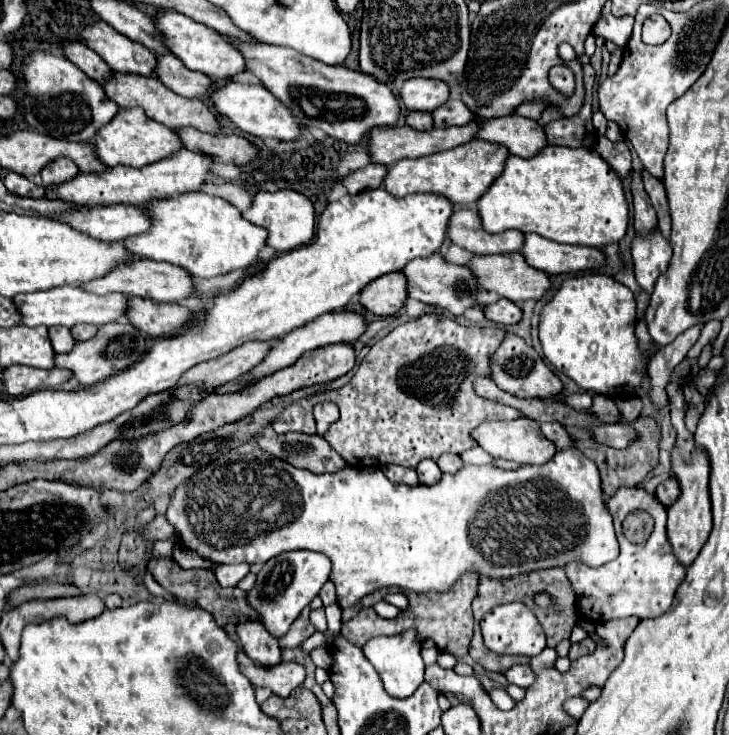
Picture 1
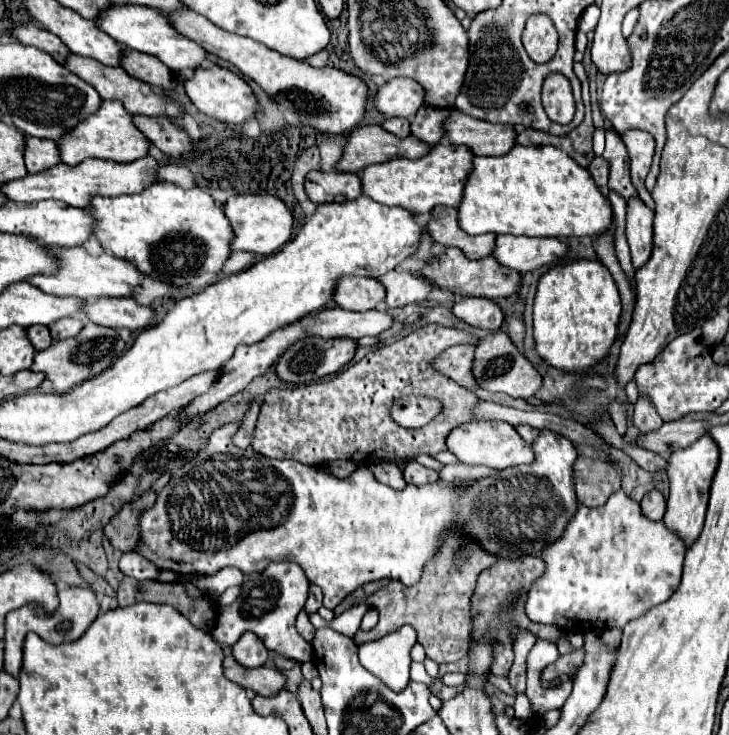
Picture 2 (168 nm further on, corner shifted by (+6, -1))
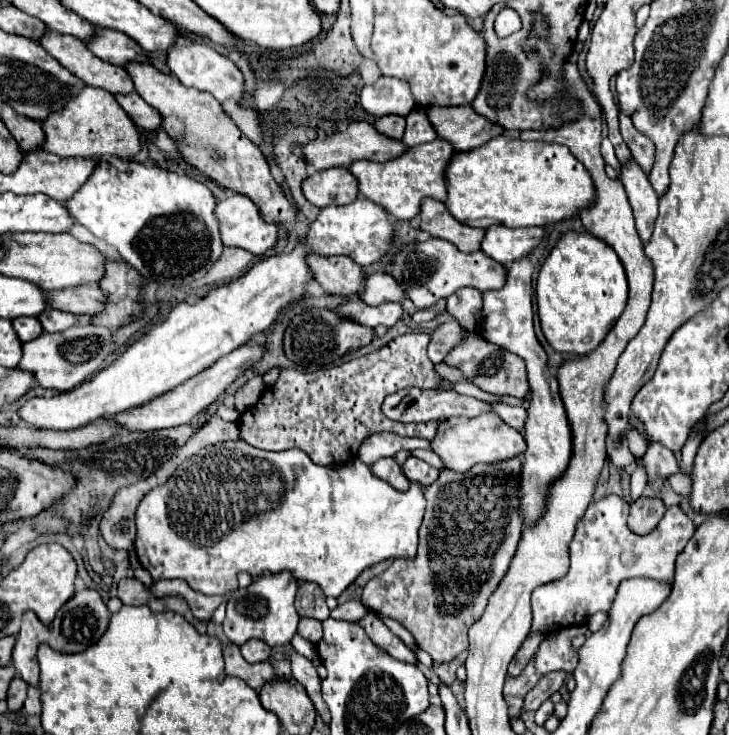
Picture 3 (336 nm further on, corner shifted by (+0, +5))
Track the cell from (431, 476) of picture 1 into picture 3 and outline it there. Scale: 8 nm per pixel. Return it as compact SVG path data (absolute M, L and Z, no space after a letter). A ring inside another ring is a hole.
M409 457L403 463L401 469L403 469L403 473L407 475L409 481L419 481L425 487L429 487L431 483L435 483L435 479L439 477L439 469L431 467L429 463L425 463L421 459L415 459L415 457Z

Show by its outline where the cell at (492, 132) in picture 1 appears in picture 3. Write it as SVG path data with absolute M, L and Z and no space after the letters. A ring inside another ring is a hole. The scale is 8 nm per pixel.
M471 105L427 107L427 115L437 135L453 143L455 151L475 149L505 133L497 123L489 123L483 115L477 115Z

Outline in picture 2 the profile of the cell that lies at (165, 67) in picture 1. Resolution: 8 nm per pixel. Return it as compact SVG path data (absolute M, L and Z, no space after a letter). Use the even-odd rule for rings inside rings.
M125 49L125 53L121 53L121 69L125 69L125 73L131 77L161 89L171 89L175 85L173 73L165 65L161 65L155 57L135 49Z

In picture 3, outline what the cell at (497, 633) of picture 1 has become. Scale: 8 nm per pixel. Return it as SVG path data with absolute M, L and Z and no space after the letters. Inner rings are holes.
M587 625L567 627L557 633L557 639L543 639L541 647L537 649L533 657L535 669L541 675L551 673L551 671L573 673L577 665L577 649L571 647L571 639L577 635L583 635L585 631L587 631Z

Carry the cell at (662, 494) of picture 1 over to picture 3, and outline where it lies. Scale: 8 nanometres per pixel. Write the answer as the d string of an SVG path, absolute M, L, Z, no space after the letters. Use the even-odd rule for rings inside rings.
M639 497L635 503L631 503L631 515L629 515L629 527L637 535L647 535L651 529L657 527L661 517L665 515L667 507L663 499L659 497Z

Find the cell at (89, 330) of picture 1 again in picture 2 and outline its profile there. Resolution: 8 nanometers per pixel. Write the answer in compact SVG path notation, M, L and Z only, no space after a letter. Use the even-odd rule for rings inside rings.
M63 317L63 319L49 325L49 333L55 341L69 339L69 337L77 335L81 329L83 329L83 321L79 317Z

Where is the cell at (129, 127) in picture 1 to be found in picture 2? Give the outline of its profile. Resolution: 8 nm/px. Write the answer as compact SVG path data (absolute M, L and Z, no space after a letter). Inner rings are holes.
M101 101L99 109L93 115L87 115L77 127L67 131L63 137L59 137L57 145L59 145L61 161L67 165L77 165L89 157L131 163L135 159L145 157L151 147L147 137L133 125L131 115L125 113L125 107L117 101Z

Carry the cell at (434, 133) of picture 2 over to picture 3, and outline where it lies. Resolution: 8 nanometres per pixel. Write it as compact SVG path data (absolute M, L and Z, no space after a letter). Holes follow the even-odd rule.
M415 109L407 115L407 129L403 135L403 143L407 147L431 143L437 139L437 133L431 127L431 121L427 119L427 113L423 109Z

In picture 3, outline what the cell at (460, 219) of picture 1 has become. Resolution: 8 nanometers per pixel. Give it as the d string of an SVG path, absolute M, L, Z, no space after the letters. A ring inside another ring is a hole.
M423 199L419 215L421 215L421 231L427 231L433 237L455 243L459 247L459 251L463 251L463 253L475 253L481 249L485 231L459 223L447 211L445 203L435 201L435 199Z

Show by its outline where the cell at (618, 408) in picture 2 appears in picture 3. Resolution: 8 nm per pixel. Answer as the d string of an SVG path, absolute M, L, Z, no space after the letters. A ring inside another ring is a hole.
M629 427L629 429L627 429L627 441L629 441L631 453L633 453L637 459L641 459L641 457L645 455L645 451L647 451L647 441L639 435L639 431L637 431L635 427Z

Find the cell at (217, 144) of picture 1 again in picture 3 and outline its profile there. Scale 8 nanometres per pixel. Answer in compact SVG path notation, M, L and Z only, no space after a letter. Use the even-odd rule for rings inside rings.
M137 93L115 95L115 99L141 129L151 131L151 133L161 129L161 115L149 103L145 103Z

